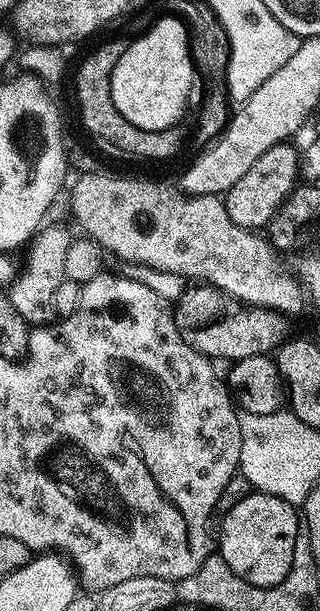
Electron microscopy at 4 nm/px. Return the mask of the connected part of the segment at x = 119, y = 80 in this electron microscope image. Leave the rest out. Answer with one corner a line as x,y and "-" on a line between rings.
160,17
149,31
144,31
133,43
125,46
118,65
112,70
110,93
118,113
138,125
138,129
166,129
175,127
184,115
188,94
194,87
192,54
188,48
188,28
181,19

